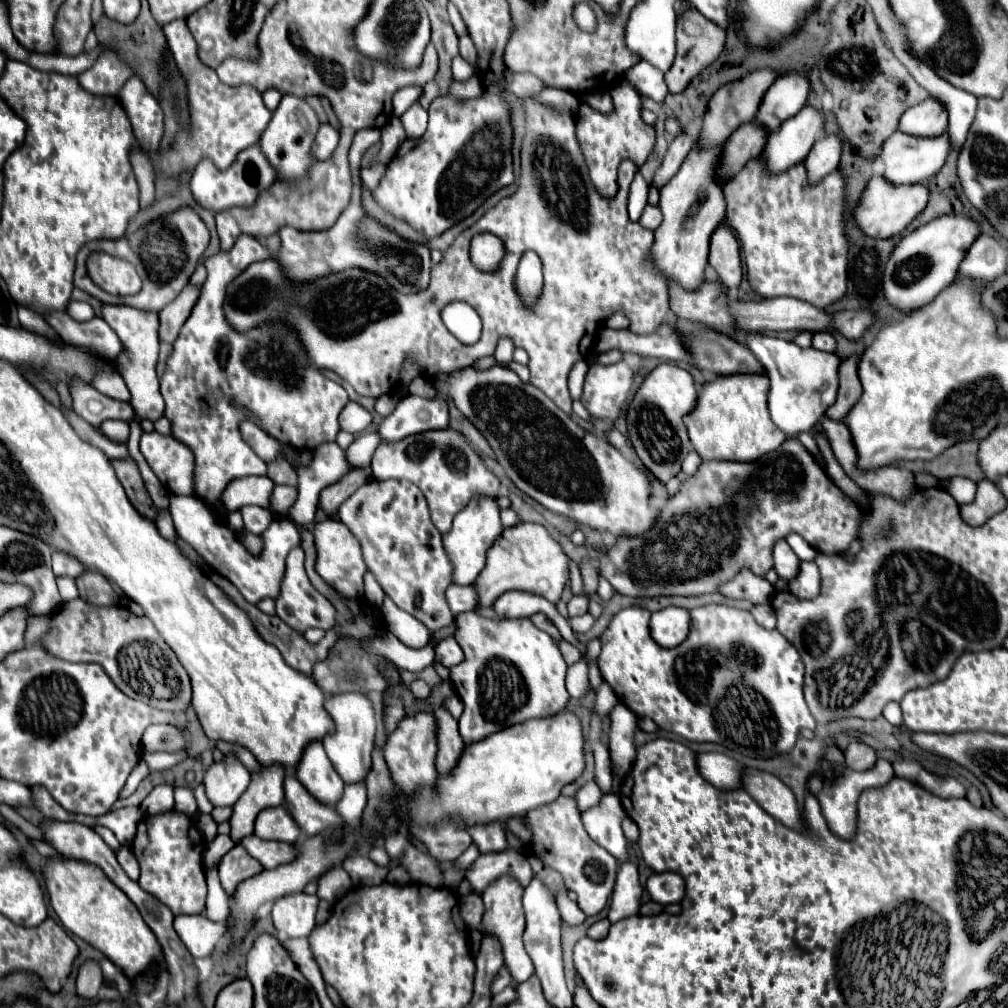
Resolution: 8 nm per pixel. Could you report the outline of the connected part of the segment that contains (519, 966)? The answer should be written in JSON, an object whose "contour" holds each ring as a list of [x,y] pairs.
{"contour":[[[502,876],[498,878],[494,884],[490,884],[486,888],[486,892],[482,894],[482,900],[486,904],[486,912],[482,918],[482,932],[494,936],[500,946],[502,946],[502,956],[504,956],[504,966],[508,968],[512,980],[516,984],[528,980],[534,974],[534,966],[530,956],[524,950],[522,944],[522,934],[524,934],[524,910],[522,910],[522,886],[510,878],[510,876]]]}

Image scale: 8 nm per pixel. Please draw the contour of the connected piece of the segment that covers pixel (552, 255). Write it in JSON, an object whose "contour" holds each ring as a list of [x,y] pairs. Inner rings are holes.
{"contour":[[[526,100],[526,138],[522,142],[522,176],[518,190],[502,198],[494,208],[490,208],[476,224],[466,228],[456,236],[452,246],[444,252],[440,264],[432,266],[428,288],[418,294],[396,294],[396,290],[382,280],[380,276],[366,272],[362,268],[348,268],[338,274],[330,274],[326,278],[314,280],[304,288],[296,288],[286,282],[280,266],[274,260],[254,262],[250,264],[236,280],[228,286],[228,296],[224,302],[226,318],[232,328],[238,332],[246,332],[252,326],[258,326],[268,320],[286,320],[298,332],[306,352],[318,368],[326,368],[336,372],[340,378],[350,382],[350,386],[360,396],[380,398],[388,394],[398,380],[400,366],[408,354],[412,354],[422,370],[422,376],[434,378],[436,374],[470,368],[476,360],[484,356],[492,356],[496,350],[496,342],[502,336],[508,336],[518,348],[524,348],[530,356],[530,374],[532,384],[540,388],[552,402],[558,404],[566,414],[572,412],[572,398],[568,394],[568,372],[574,362],[584,358],[584,336],[594,338],[598,332],[598,324],[608,320],[618,308],[622,308],[630,318],[630,330],[636,334],[654,332],[668,314],[668,292],[664,280],[656,276],[656,268],[652,268],[652,258],[648,256],[648,248],[652,248],[654,232],[646,230],[642,224],[630,222],[626,202],[630,182],[636,174],[637,167],[630,160],[623,160],[618,168],[618,194],[614,198],[602,198],[586,172],[586,162],[576,142],[576,122],[568,114],[550,112],[540,104]],[[494,230],[496,236],[504,242],[504,258],[494,272],[480,272],[474,268],[470,260],[470,240],[472,236]],[[526,250],[534,250],[542,260],[544,270],[544,290],[532,312],[520,306],[518,294],[514,290],[514,274],[520,262],[520,256]],[[456,300],[468,302],[482,320],[482,338],[466,346],[458,342],[444,326],[440,318],[440,310]]]}

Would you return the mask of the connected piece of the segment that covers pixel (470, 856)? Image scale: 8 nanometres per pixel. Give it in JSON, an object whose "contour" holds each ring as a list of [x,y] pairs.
{"contour":[[[472,846],[472,848],[468,848],[468,850],[454,862],[454,866],[456,866],[458,870],[463,870],[465,872],[476,858],[478,858],[478,850]]]}

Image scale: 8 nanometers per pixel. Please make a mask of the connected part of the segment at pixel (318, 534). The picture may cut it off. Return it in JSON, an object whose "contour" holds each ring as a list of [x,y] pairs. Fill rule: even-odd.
{"contour":[[[328,518],[324,522],[318,522],[314,526],[314,540],[316,540],[316,572],[340,594],[344,596],[362,596],[364,594],[364,584],[362,584],[362,576],[366,572],[366,564],[362,558],[362,550],[360,550],[360,542],[356,540],[356,536],[350,532],[350,528],[346,524],[342,524],[336,518]]]}

